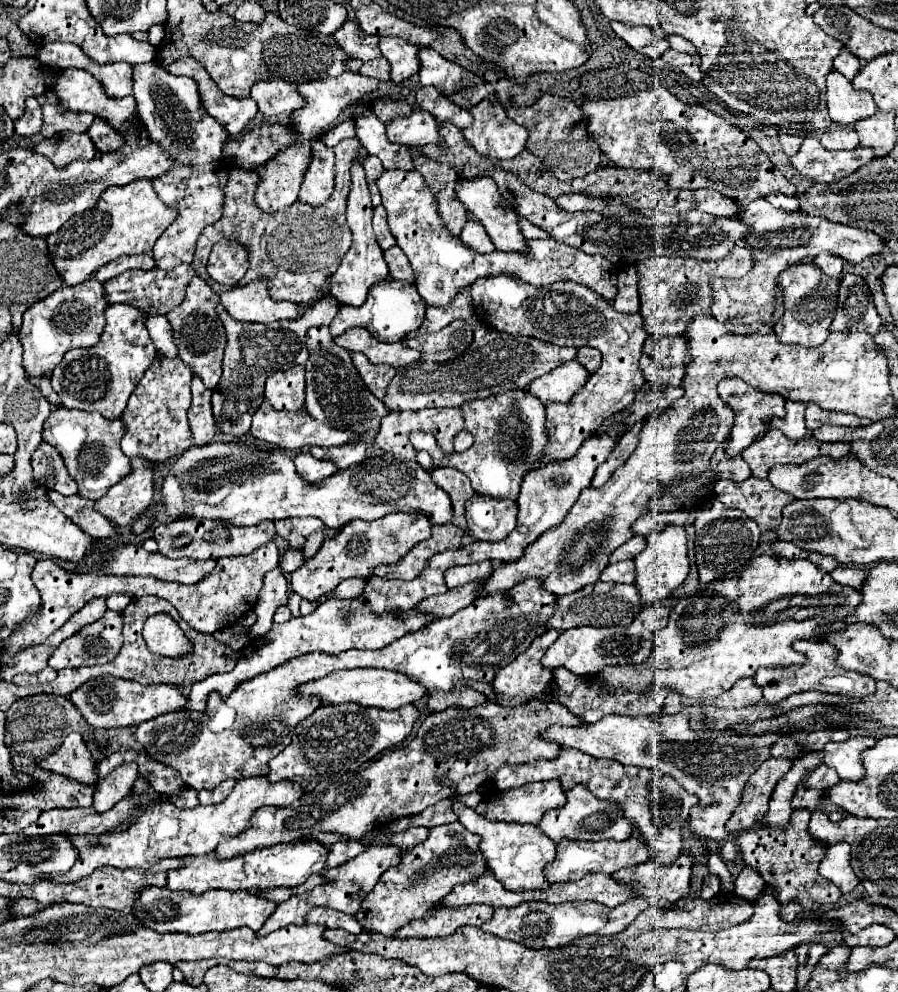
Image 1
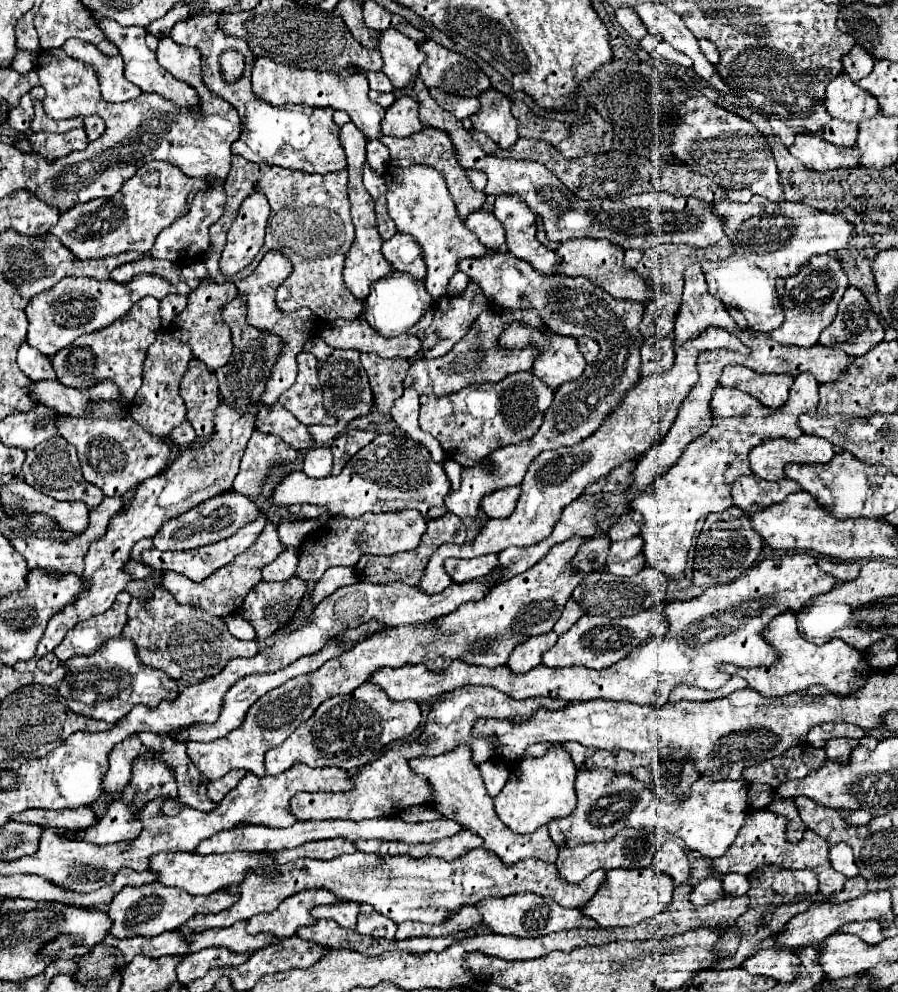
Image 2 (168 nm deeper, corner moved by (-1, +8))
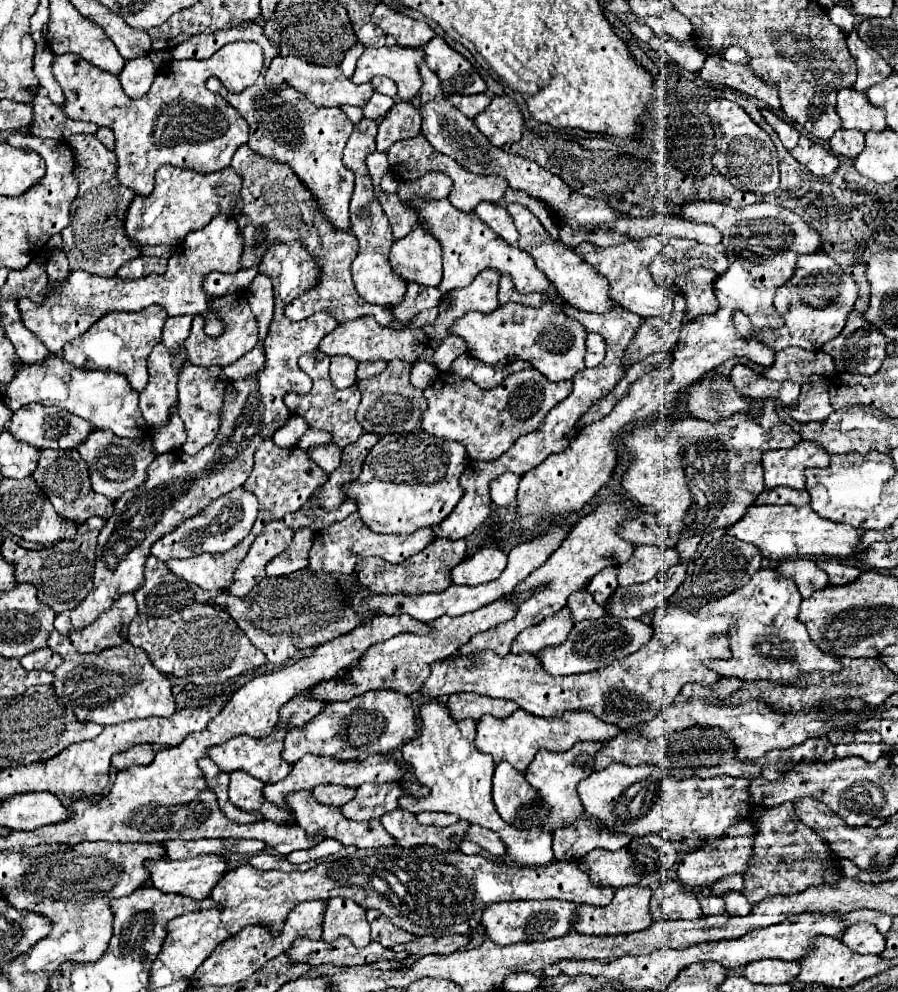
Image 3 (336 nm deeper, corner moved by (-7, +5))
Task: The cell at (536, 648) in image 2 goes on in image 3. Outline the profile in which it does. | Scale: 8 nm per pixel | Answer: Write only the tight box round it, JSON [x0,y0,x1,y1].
[512,608,572,654]

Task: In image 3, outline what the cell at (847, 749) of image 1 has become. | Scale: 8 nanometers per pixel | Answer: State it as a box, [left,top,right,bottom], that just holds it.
[836,744,882,762]

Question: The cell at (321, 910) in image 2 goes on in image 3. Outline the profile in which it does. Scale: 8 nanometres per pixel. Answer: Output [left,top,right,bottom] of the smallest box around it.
[324,898,370,948]

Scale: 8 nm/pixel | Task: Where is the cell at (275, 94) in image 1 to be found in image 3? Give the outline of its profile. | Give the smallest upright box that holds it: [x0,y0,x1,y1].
[266,56,374,108]

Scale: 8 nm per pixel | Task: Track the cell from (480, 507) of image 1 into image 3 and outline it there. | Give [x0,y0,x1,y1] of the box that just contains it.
[490,472,520,508]

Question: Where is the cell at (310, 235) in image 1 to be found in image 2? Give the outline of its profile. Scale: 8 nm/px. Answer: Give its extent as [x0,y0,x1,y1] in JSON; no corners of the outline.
[204,155,364,321]

